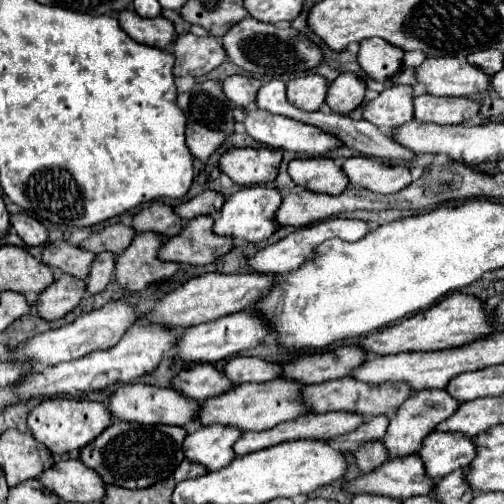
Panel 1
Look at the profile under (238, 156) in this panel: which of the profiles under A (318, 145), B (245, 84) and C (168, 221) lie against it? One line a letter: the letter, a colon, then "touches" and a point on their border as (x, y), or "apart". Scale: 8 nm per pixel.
A: touches (272, 148)
B: apart
C: apart

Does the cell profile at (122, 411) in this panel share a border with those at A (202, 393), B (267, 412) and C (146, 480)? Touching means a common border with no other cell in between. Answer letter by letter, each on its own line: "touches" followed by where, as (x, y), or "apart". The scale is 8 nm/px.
A: touches (184, 395)
B: touches (197, 410)
C: touches (148, 424)

